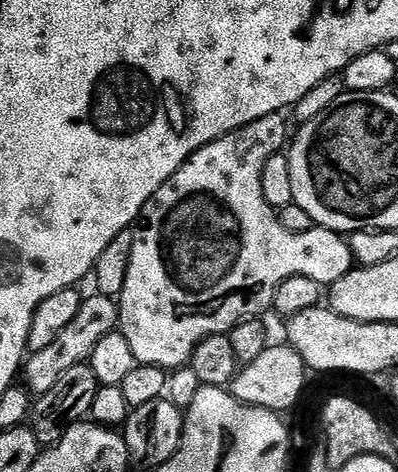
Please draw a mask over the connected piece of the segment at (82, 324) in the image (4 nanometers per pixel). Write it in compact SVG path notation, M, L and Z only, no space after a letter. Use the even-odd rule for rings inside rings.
M91 294L84 299L81 310L77 310L77 318L65 326L64 332L53 342L53 346L45 346L45 350L32 352L26 357L21 369L22 379L28 392L36 397L44 396L49 390L53 390L55 383L61 379L61 374L73 370L73 366L86 364L91 359L93 350L105 334L116 331L119 326L119 305L110 296Z

